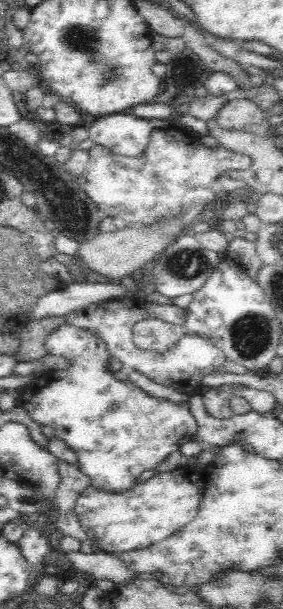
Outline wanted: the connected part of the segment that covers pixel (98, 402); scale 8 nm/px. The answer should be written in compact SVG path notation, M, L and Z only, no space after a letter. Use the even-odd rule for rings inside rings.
M67 323L59 326L55 332L47 335L44 340L44 349L46 354L53 354L53 356L59 356L67 360L67 368L63 370L55 371L56 377L51 381L47 380L35 380L34 383L28 388L28 390L20 396L19 405L22 405L28 410L30 417L35 420L39 425L50 426L53 429L55 436L62 440L77 456L77 467L83 471L83 474L87 476L89 484L93 488L98 488L107 493L124 493L131 490L134 486L139 484L139 478L143 472L147 470L153 470L159 466L162 462L165 462L169 458L169 454L180 450L181 445L186 442L191 442L196 438L197 423L191 409L189 408L188 401L174 402L163 398L161 396L150 395L141 390L140 387L134 386L133 382L129 379L119 380L113 376L107 368L107 359L110 357L109 349L107 349L107 342L99 335L99 333L93 330L85 330L83 328L76 328Z

